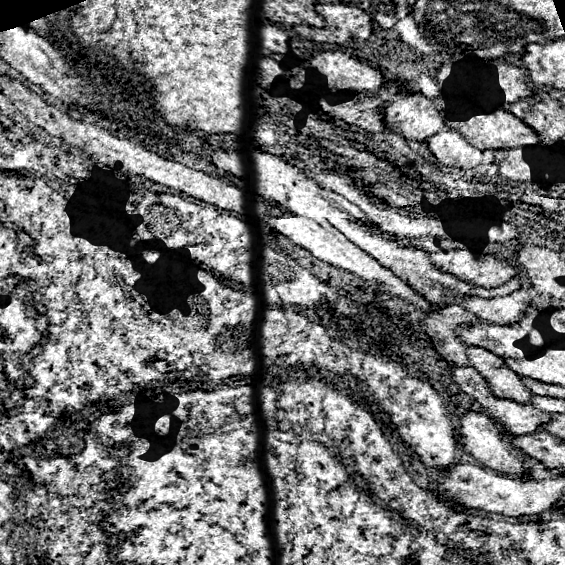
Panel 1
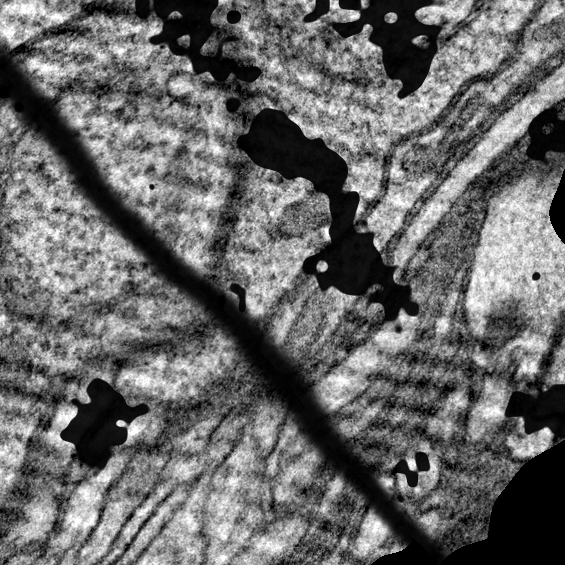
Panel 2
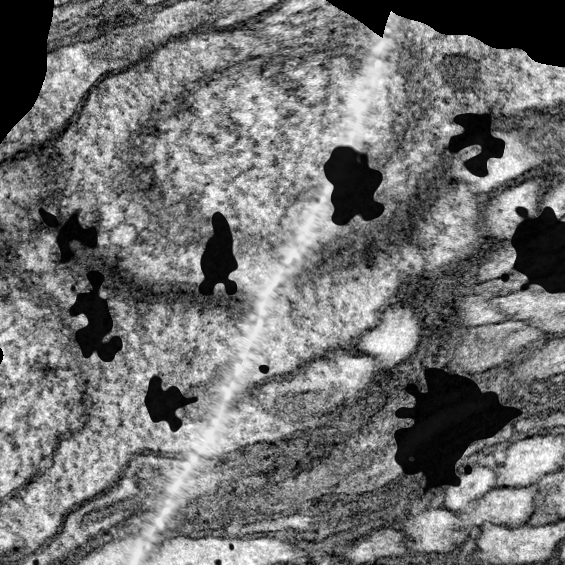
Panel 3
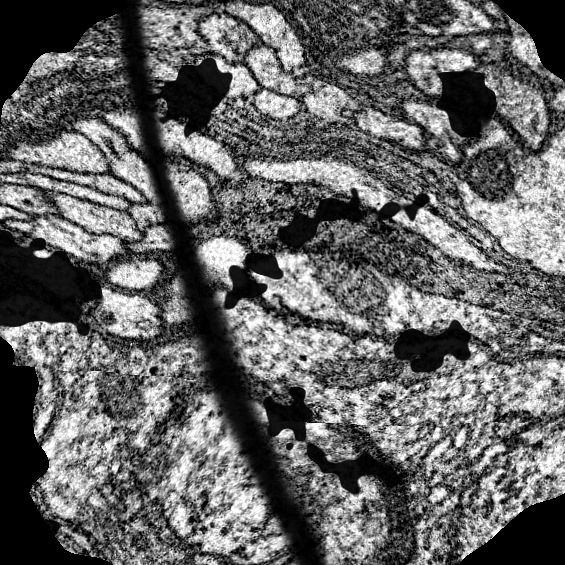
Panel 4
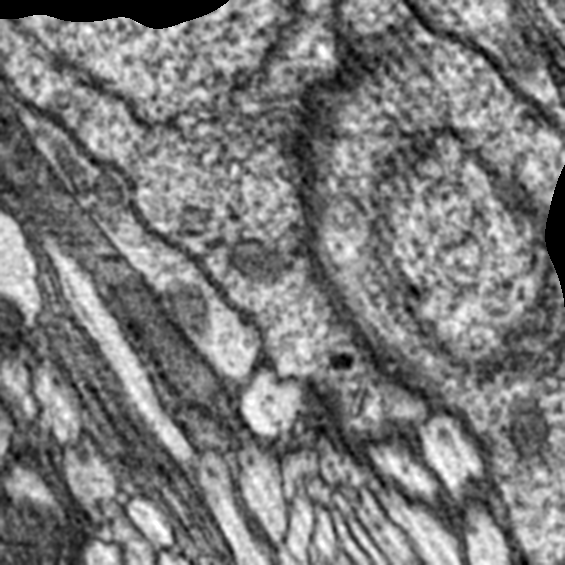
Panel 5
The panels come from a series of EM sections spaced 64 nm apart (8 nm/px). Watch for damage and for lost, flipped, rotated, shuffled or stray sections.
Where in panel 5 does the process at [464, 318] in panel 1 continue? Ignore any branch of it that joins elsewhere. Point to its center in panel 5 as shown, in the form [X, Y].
[293, 463]

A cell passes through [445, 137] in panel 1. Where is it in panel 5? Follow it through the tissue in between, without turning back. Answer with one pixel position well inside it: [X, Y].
[149, 519]

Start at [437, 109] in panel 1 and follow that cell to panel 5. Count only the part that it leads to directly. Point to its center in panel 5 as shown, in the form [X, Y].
[91, 478]

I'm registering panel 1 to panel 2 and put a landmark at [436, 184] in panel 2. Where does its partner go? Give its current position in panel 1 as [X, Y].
[179, 194]

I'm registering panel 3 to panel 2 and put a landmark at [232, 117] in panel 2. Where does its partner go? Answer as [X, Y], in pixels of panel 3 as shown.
[145, 288]

